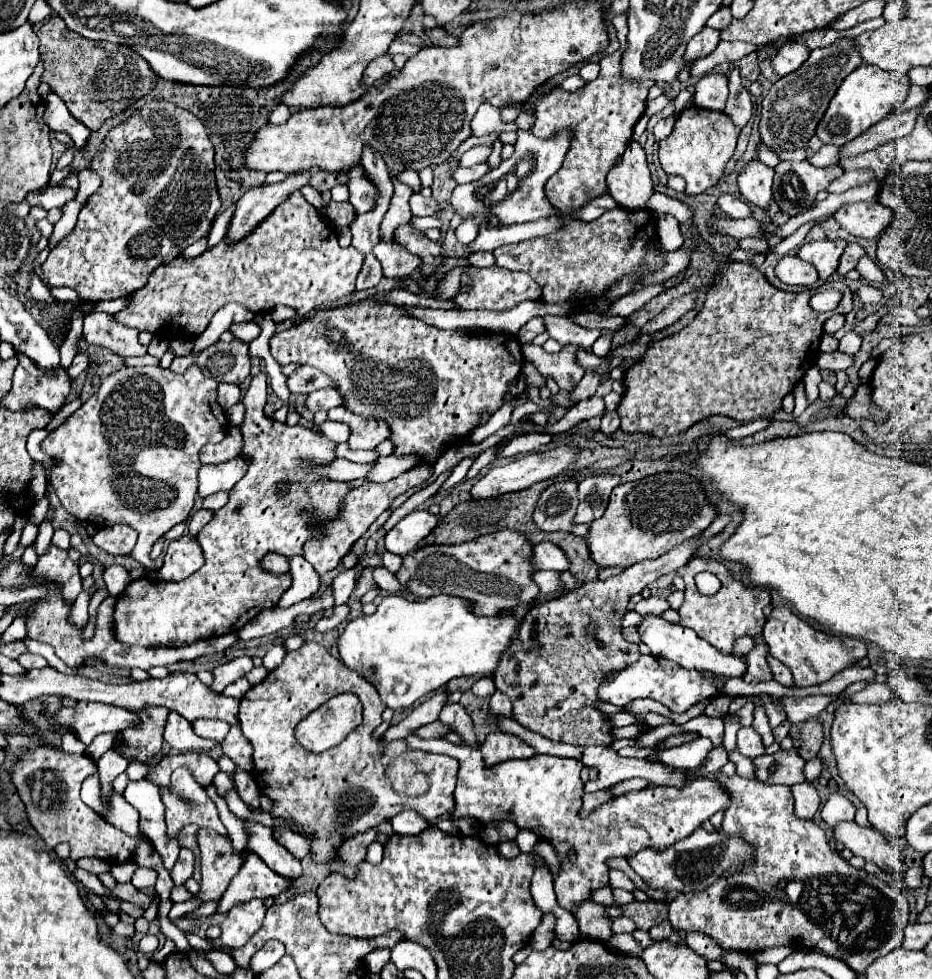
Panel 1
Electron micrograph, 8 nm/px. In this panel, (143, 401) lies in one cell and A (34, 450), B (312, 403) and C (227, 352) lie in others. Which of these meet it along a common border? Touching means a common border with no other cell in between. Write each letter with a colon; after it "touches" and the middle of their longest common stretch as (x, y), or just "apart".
A: touches (43, 452)
B: apart
C: touches (200, 370)

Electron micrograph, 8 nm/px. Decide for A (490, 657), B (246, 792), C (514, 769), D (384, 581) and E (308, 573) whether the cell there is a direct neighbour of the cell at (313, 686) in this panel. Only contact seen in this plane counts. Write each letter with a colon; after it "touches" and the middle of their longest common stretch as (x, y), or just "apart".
A: touches (366, 680)
B: touches (257, 783)
C: touches (444, 754)
D: apart
E: apart

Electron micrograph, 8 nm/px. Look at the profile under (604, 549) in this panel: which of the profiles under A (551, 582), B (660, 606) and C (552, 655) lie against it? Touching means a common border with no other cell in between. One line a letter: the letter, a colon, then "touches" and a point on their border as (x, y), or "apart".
A: apart
B: apart
C: touches (657, 556)

